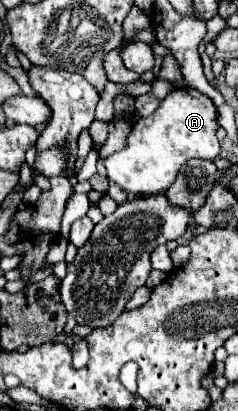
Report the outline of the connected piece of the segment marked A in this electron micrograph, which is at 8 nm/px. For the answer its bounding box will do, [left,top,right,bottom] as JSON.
[105,89,221,193]

